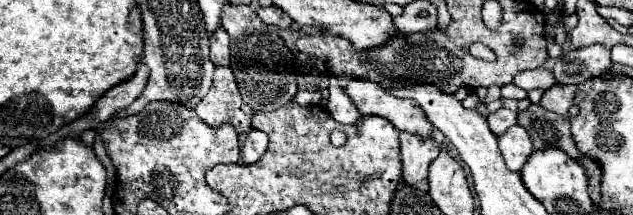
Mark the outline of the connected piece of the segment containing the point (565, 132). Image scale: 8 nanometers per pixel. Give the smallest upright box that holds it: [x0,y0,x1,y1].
[517,104,581,160]

